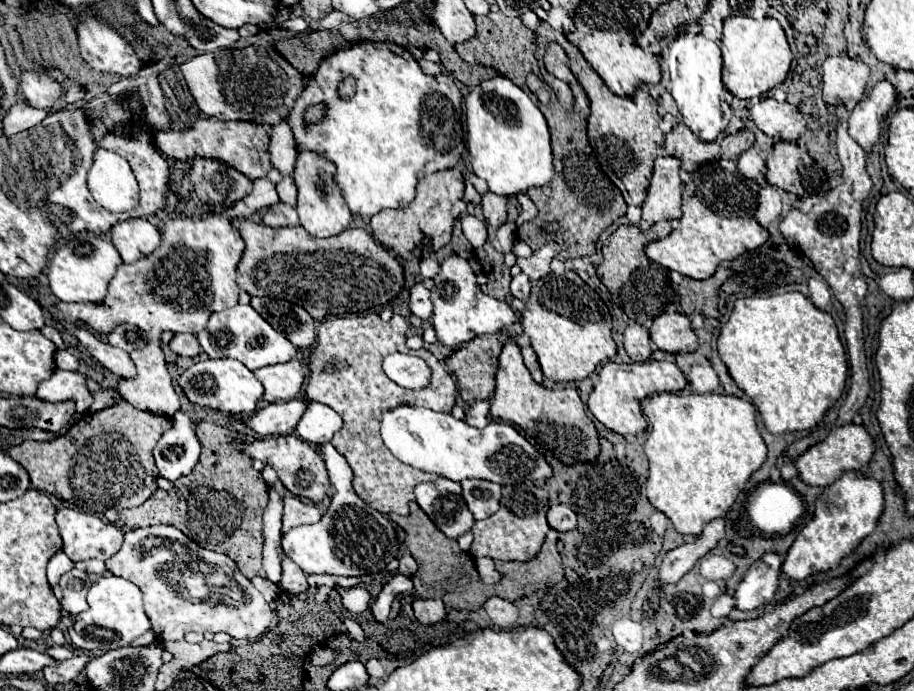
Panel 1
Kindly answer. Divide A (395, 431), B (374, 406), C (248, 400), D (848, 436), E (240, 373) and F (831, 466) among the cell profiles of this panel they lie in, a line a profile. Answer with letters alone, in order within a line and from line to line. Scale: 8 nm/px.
A
B
C E
D F

